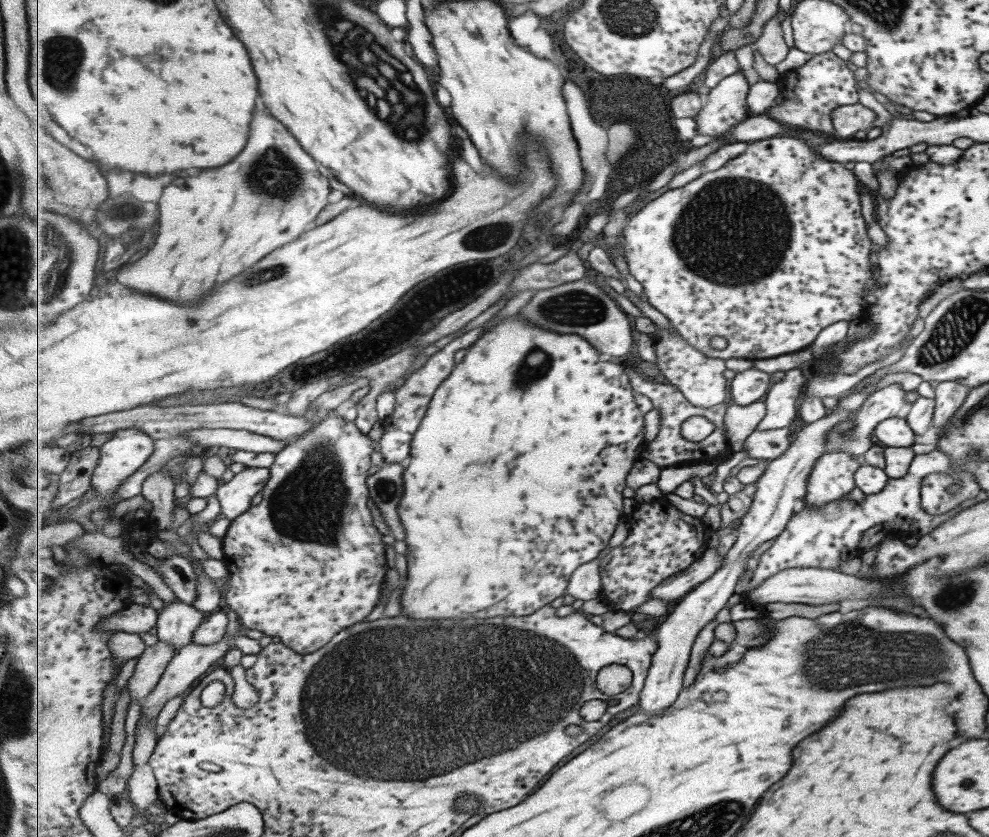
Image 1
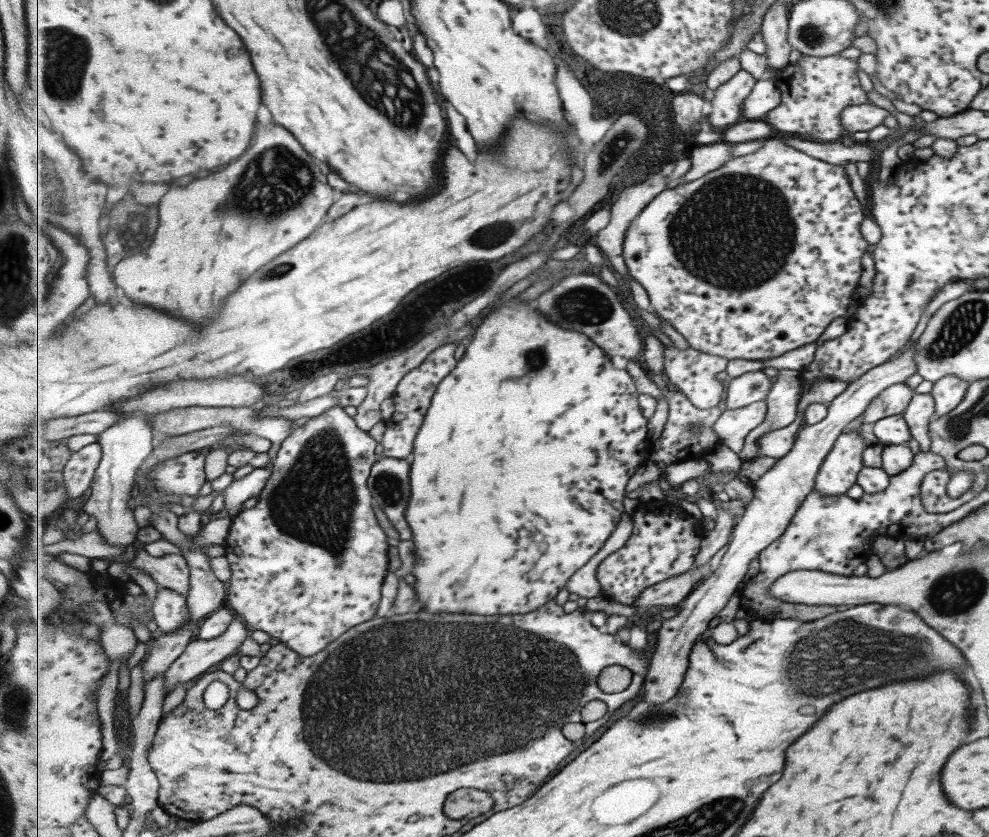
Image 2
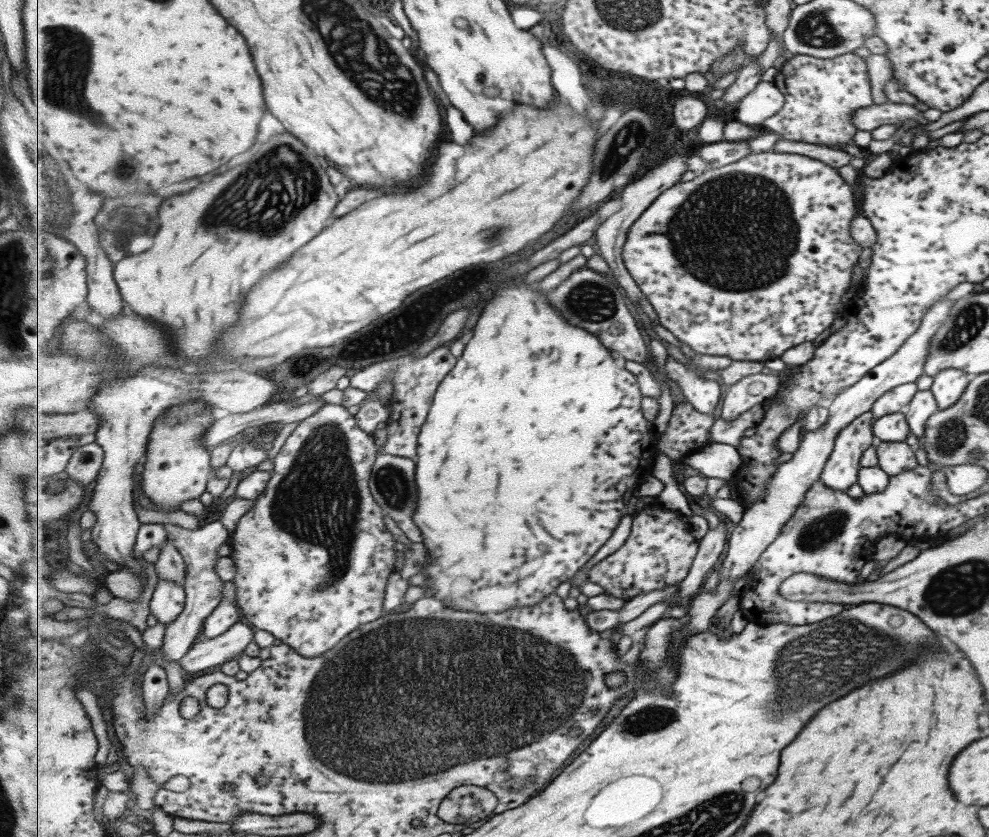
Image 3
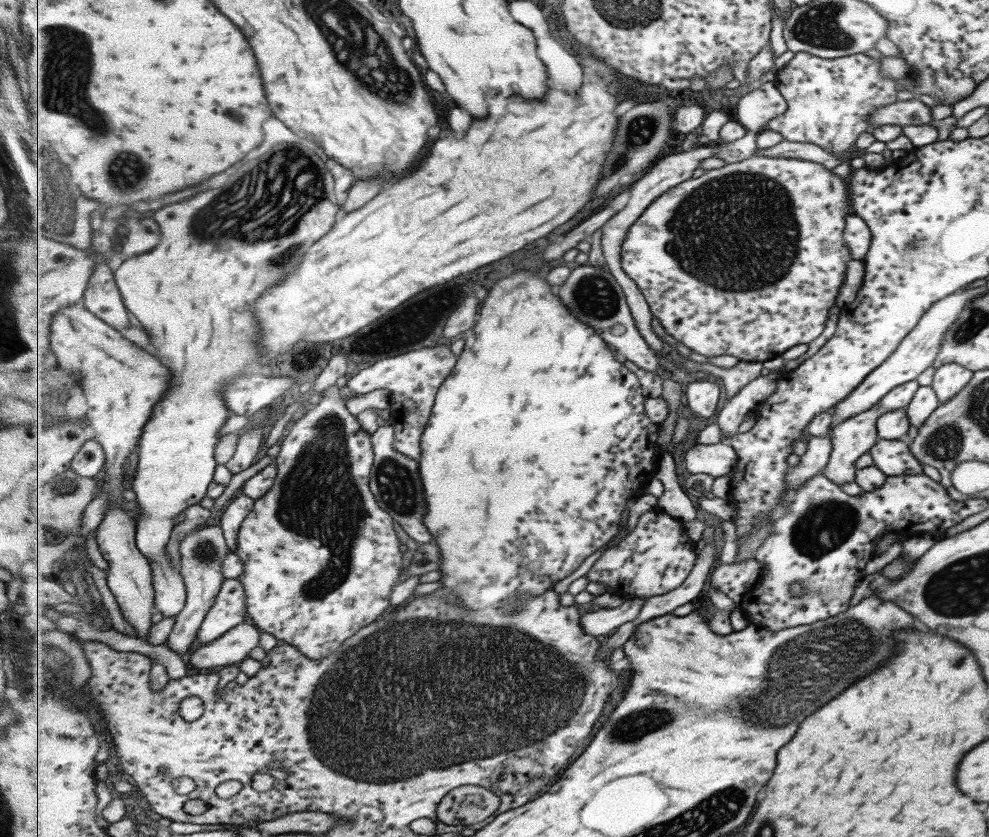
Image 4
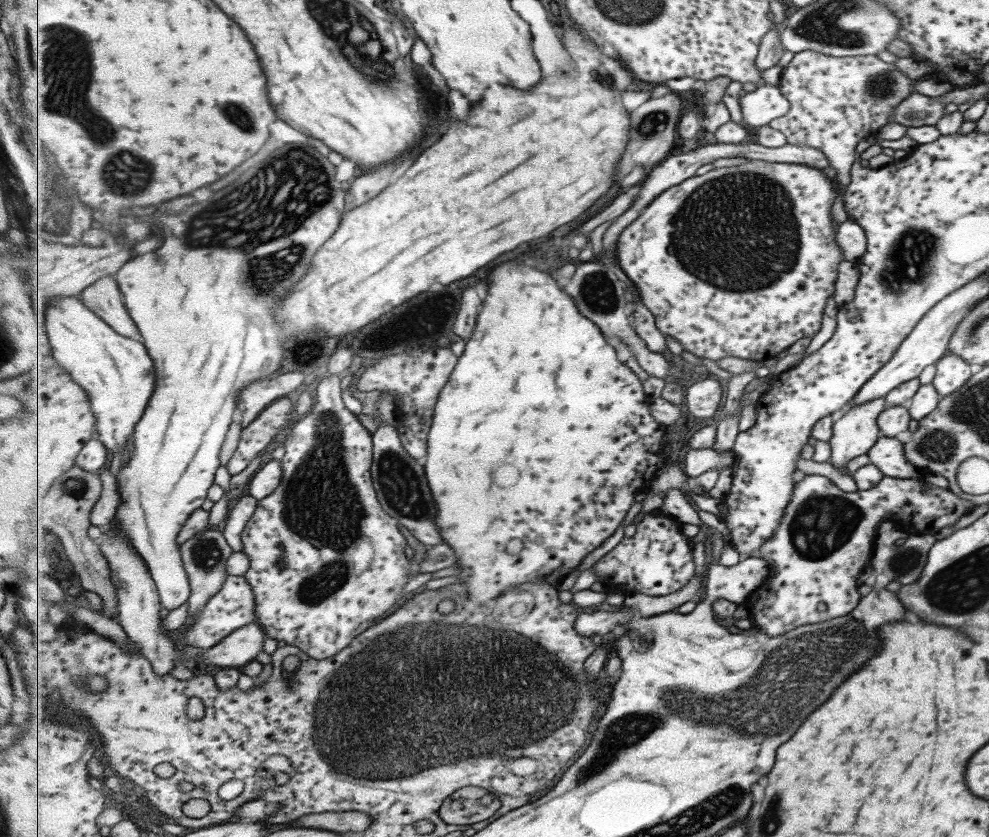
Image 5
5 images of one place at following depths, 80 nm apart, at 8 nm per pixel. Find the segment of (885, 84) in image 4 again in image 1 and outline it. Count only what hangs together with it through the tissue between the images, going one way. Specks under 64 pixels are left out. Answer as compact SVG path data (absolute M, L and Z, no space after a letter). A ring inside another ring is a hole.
M830 52L813 55L803 66L782 74L777 83L783 102L773 106L768 115L789 128L811 130L832 137L835 108L858 103L858 85L853 78L853 68L843 58Z

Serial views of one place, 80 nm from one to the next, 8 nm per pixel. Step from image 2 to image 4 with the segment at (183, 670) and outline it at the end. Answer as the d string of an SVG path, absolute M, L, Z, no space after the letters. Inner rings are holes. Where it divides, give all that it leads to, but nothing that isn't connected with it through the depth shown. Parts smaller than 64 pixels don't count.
M253 622L239 624L209 644L196 645L189 667L194 672L198 669L238 665L250 658L253 648L260 646L261 633L262 630Z

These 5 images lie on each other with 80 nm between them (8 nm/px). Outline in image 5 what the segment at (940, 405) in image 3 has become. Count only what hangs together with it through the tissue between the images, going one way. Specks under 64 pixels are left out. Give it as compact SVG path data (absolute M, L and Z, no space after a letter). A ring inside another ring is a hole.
M946 353L934 364L935 374L930 382L941 397L950 395L972 375L973 369L960 356Z

